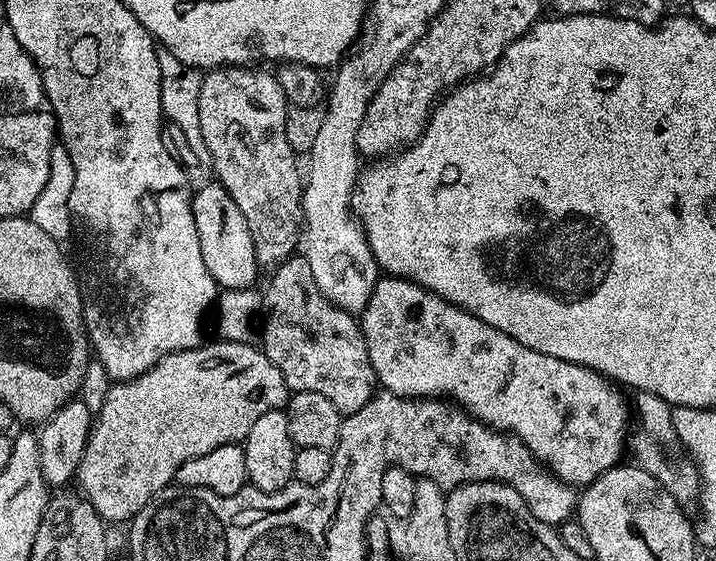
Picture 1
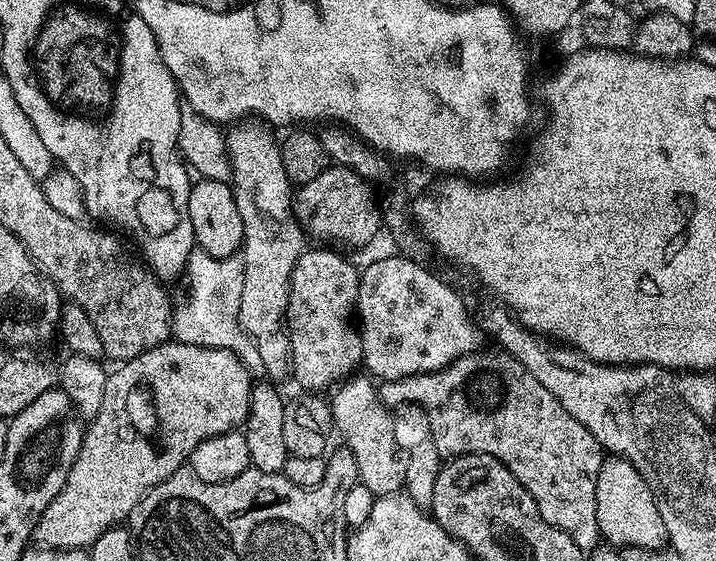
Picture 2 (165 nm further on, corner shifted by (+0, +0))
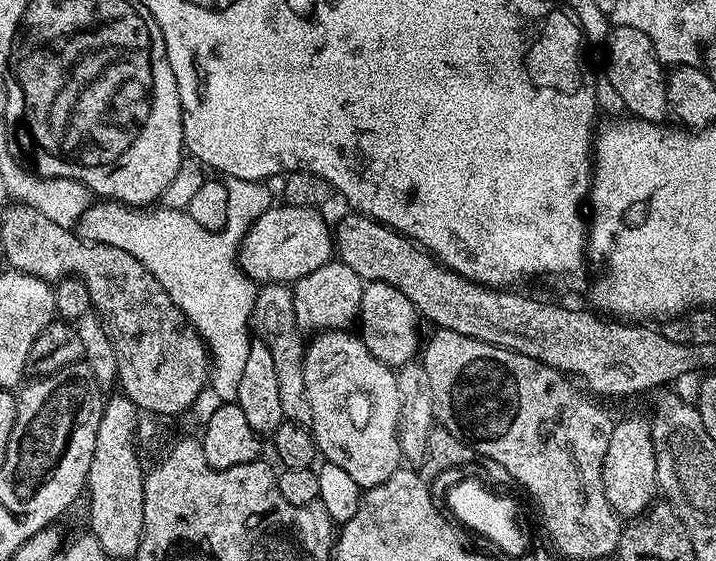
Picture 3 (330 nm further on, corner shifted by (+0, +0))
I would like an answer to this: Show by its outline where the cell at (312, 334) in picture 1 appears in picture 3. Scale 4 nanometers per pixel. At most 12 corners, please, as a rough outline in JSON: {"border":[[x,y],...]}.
{"border":[[338,258],[291,285],[308,334],[351,329],[365,281]]}

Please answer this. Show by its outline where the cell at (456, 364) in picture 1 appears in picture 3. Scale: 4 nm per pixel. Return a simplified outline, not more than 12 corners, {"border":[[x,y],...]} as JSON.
{"border":[[365,283],[358,335],[399,370],[417,355],[416,307],[402,290]]}

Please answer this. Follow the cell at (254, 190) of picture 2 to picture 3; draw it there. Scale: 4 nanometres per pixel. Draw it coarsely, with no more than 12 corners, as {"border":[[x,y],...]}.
{"border":[[289,285],[257,287],[250,328],[270,350],[284,419],[311,425],[306,340]]}

